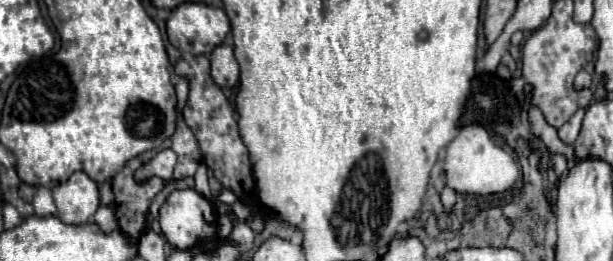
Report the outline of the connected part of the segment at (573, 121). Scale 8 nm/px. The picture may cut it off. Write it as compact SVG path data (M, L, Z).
M579 108L571 118L569 122L565 122L561 128L559 128L559 138L563 140L563 144L573 144L577 134L579 134L579 128L581 128L581 120L585 116L585 108Z

